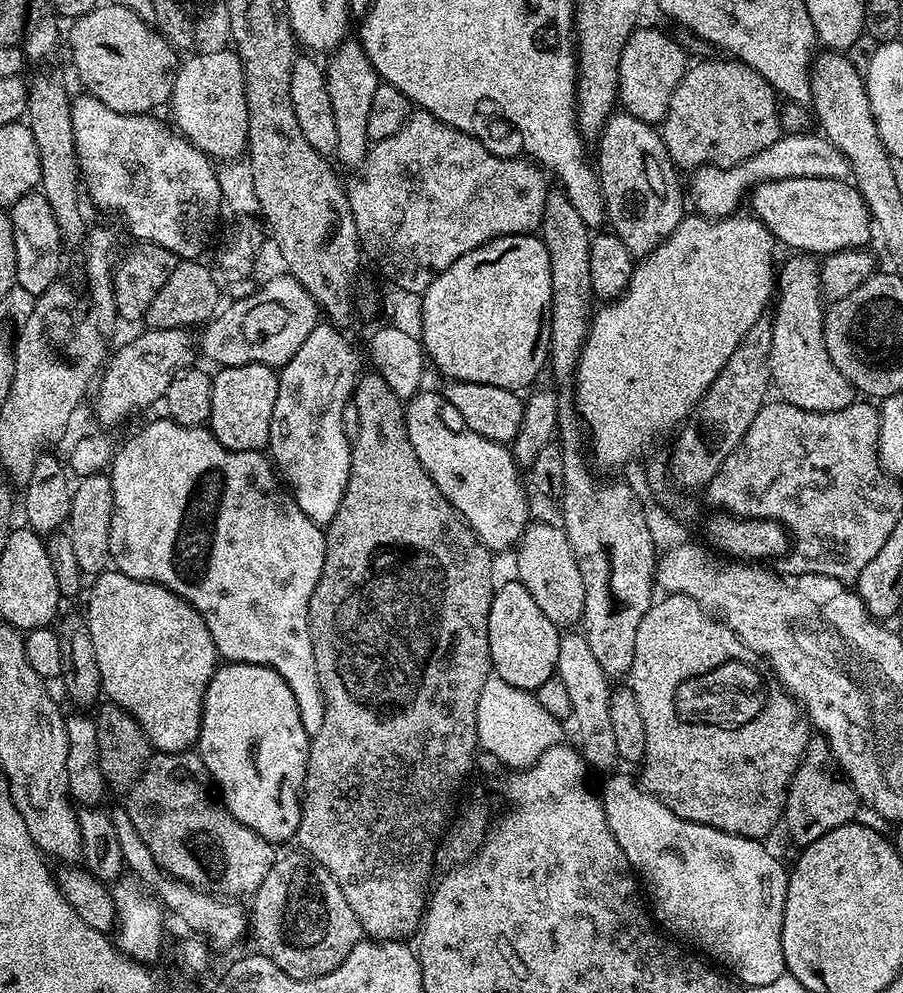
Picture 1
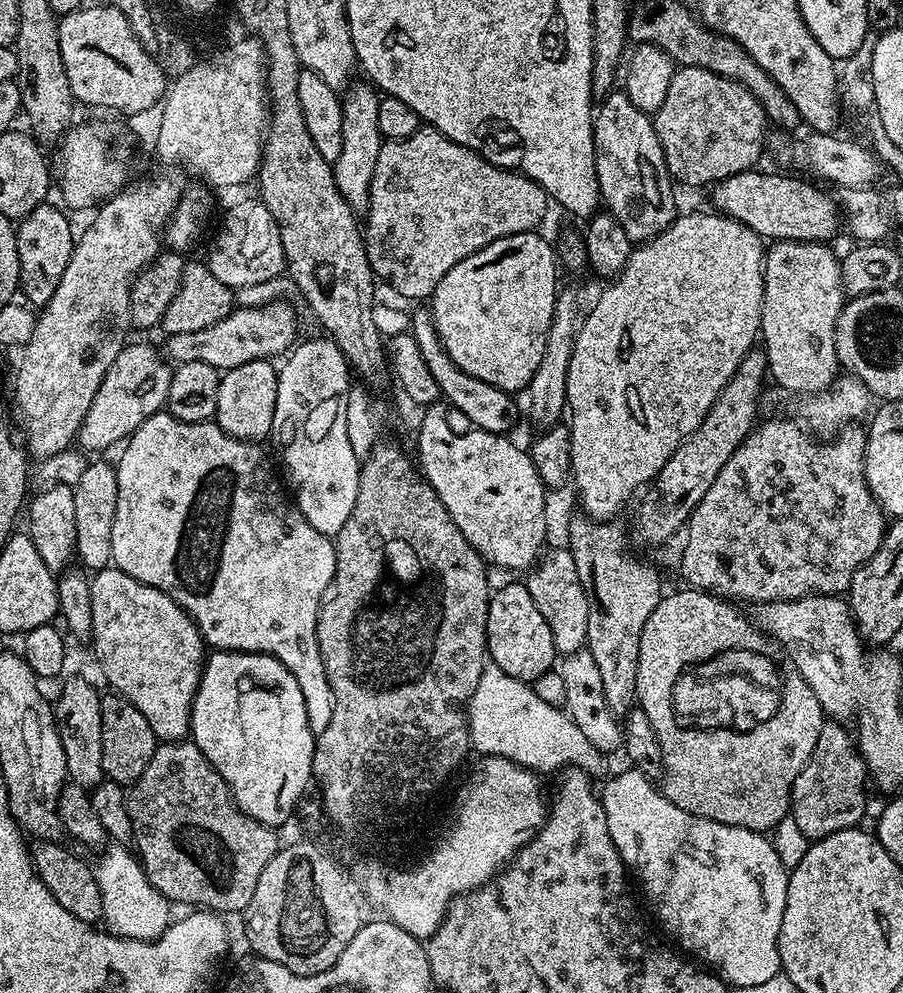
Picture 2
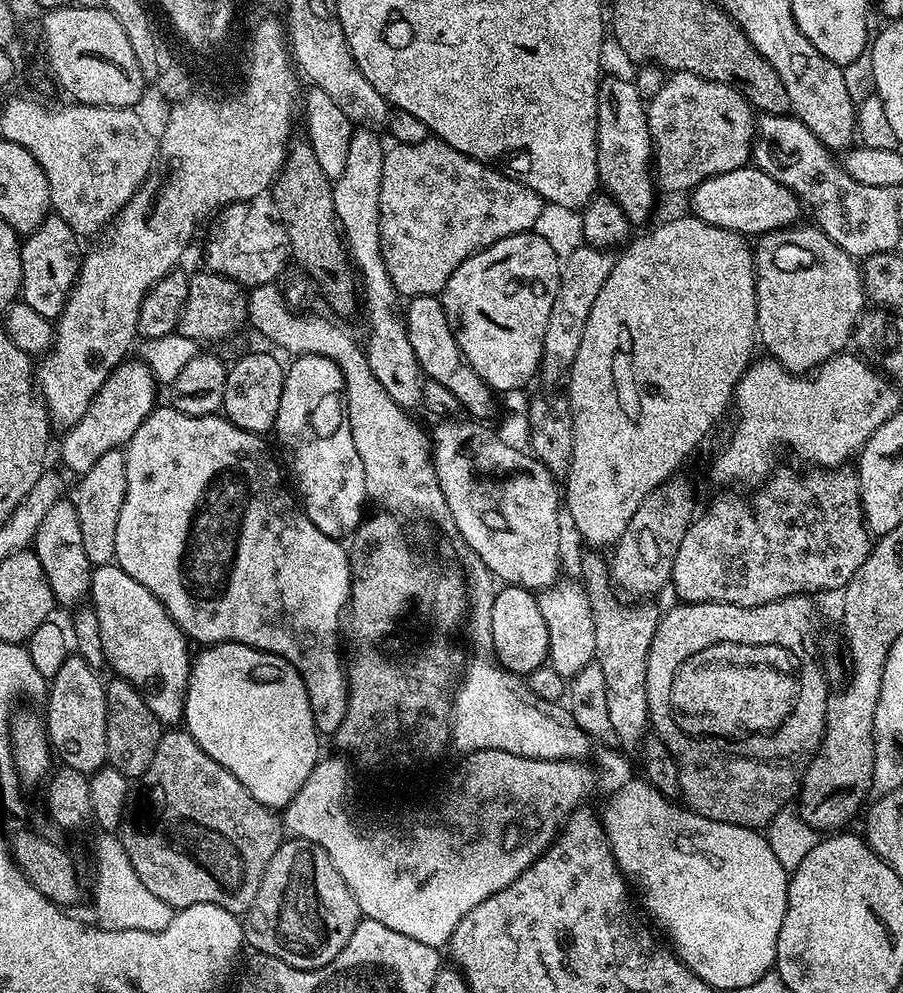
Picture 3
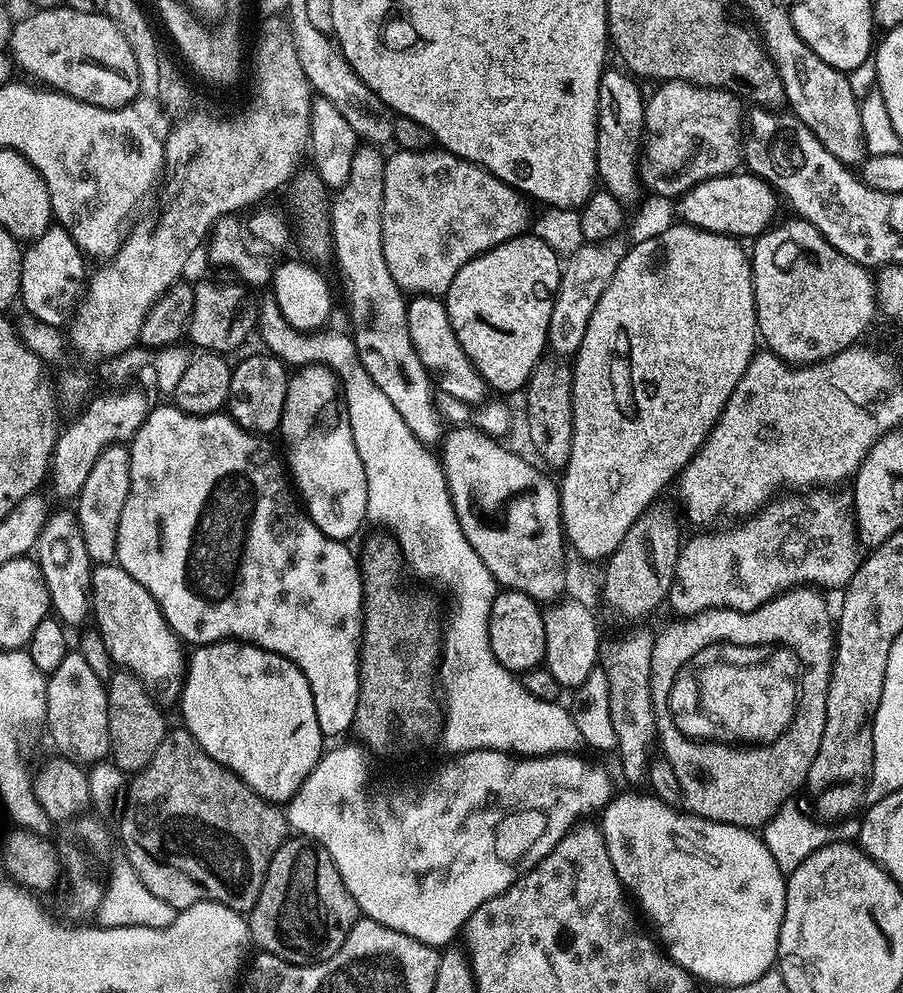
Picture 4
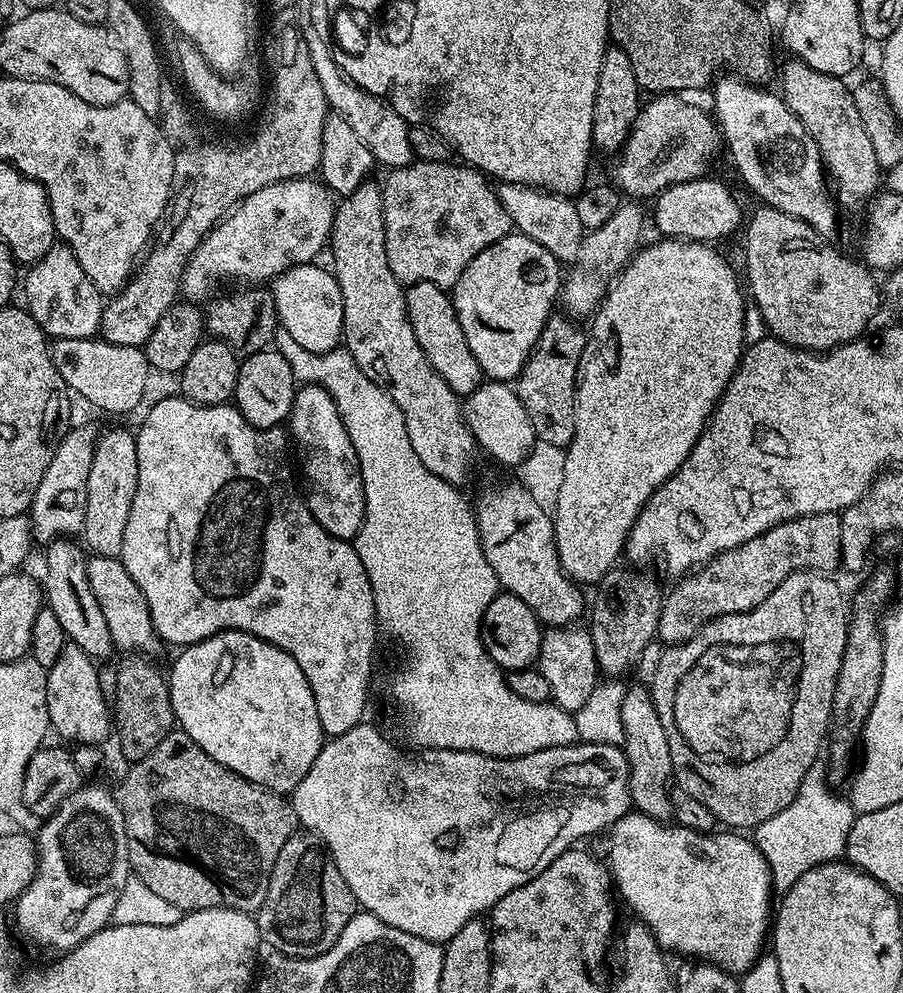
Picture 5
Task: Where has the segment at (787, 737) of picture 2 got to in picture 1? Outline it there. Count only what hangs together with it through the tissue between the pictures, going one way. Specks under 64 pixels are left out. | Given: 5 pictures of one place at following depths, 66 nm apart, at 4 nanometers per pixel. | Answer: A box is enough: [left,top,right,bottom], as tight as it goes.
[626,594,810,840]

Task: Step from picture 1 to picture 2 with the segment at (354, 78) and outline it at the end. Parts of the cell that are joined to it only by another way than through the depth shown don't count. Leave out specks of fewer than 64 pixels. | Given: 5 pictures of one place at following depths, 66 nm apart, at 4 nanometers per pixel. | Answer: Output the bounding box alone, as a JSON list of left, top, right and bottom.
[332,83,382,210]

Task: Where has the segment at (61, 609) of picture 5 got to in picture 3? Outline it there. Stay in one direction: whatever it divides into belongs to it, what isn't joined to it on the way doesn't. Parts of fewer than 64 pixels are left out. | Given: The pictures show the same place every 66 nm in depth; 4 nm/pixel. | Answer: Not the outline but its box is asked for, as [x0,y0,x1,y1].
[34,498,94,606]

